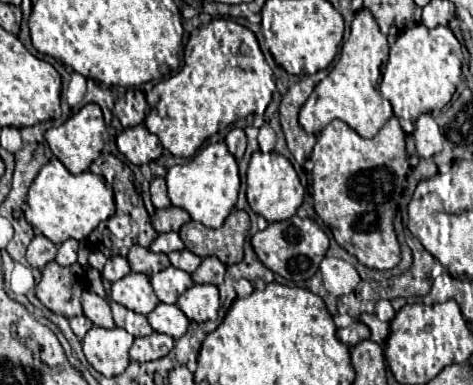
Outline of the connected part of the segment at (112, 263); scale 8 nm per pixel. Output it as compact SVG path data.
M109 257L107 259L107 263L105 263L105 269L103 269L103 279L107 279L107 281L119 281L119 279L123 279L125 275L129 275L131 273L131 269L129 269L129 263L127 263L127 259L125 257Z

